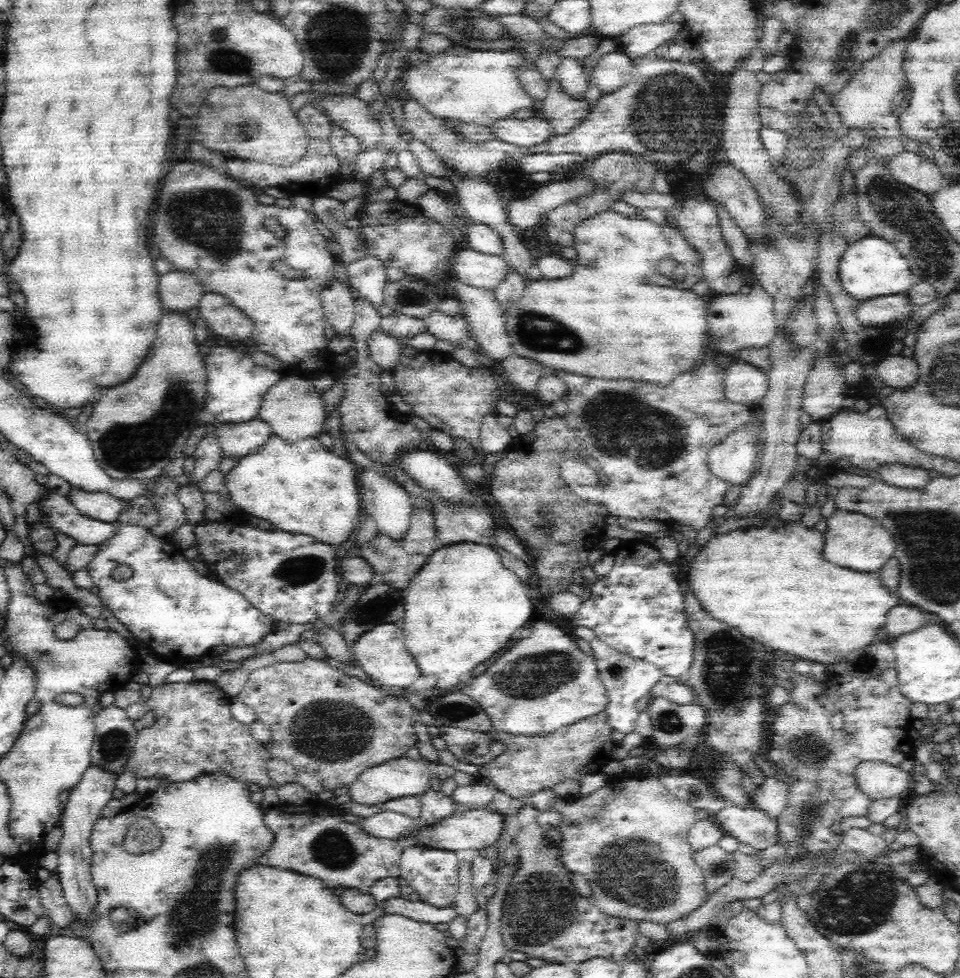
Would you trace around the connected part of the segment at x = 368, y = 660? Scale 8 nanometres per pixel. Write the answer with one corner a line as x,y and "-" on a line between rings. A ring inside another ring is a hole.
378,623
368,632
363,632
355,641
352,654
360,662
361,668
375,680
378,686
386,689
408,689
422,674
416,665
416,661
407,651
403,639
403,627
396,623

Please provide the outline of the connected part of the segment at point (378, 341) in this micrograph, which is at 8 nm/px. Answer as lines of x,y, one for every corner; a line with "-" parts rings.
380,327
374,334
370,335
368,352
372,361
380,366
382,372
386,370
392,372
393,368
399,363
402,349
403,346
396,338
386,335

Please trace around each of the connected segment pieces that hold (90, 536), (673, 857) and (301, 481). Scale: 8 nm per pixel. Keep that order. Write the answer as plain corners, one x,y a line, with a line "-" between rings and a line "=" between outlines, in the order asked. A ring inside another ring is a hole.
48,490
47,495
43,499
38,499
35,503
47,514
44,522
50,523
50,529
54,533
66,535
66,537
79,542
79,545
98,546
102,542
110,540
116,534
116,524
84,517
69,499
56,494
56,492
=
658,776
612,777
604,782
604,787
590,795
556,796
554,811
563,818
559,825
559,859
571,873
587,880
591,888
590,897
604,914
636,922
645,920
668,924
688,916
714,894
705,889
702,869
695,863
688,844
697,810
672,795
=
273,434
252,454
236,459
238,464
225,474
224,486
237,511
248,513
255,519
264,518
286,532
312,536
316,541
330,546
348,541
350,534
363,519
357,480
359,467
350,459
340,457
326,448
317,437
288,443

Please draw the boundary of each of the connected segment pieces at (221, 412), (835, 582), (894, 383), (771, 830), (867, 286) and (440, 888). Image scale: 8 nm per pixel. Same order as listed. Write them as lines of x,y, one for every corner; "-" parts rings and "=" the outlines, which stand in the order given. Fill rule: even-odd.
223,342
205,349
207,393
204,410
211,413
216,422
239,423
256,419
264,394
284,375
282,372
258,366
249,352
241,353
235,344
=
774,517
764,522
763,526
740,528
721,536
714,534
708,540
706,548
699,550
694,562
690,564
688,574
686,574
686,583
689,590
697,597
700,605
712,618
726,624
726,626
732,626
732,628
740,630
746,638
752,638
752,640
756,640
756,642
760,642
768,648
774,648
774,650
780,650
780,652
786,652
786,654
792,654
792,656
798,656
798,658
804,658
804,660
824,662
825,665
844,662
852,650
872,645
874,638
876,638
876,631
885,626
888,611
901,603
894,594
884,590
884,586
878,578
879,574
860,574
860,572
852,572
852,570
848,572
848,569
844,570
840,566
834,566
834,564
830,564
822,558
822,548
824,548
824,534
807,528
801,521
782,523
=
889,354
875,364
876,374
883,384
894,390
912,388
919,379
919,368
913,357
=
726,804
725,808
713,816
724,834
740,843
764,850
778,842
776,819
758,808
739,808
=
874,235
848,245
839,262
841,285
845,292
857,302
893,294
906,294
908,288
914,285
912,275
908,261
900,251
883,237
=
412,844
403,849
399,865
401,877
410,888
414,888
422,901
438,908
453,906
459,875
458,856
455,852

